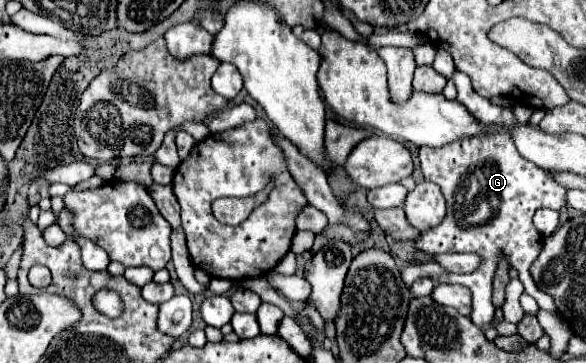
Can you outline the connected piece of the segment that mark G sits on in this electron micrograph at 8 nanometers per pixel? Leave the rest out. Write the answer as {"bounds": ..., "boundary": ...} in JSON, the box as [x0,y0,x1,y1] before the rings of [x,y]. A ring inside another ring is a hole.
{"bounds":[416,72,568,328],"boundary":[[[454,72],[454,84],[458,90],[458,102],[464,104],[468,110],[474,112],[474,118],[478,124],[486,128],[486,132],[478,136],[466,136],[460,140],[454,140],[440,148],[420,148],[420,168],[426,180],[440,186],[444,198],[446,198],[446,218],[440,226],[432,228],[430,232],[422,232],[422,236],[416,240],[416,248],[430,254],[440,252],[476,252],[482,256],[482,266],[474,270],[472,274],[458,276],[458,284],[472,290],[472,314],[470,320],[484,328],[492,322],[494,316],[494,304],[492,304],[492,280],[496,274],[498,264],[502,258],[508,260],[510,268],[518,270],[518,278],[524,284],[526,292],[536,298],[538,306],[550,312],[556,312],[554,300],[546,296],[544,292],[538,292],[528,268],[540,254],[544,242],[538,230],[532,224],[532,216],[538,208],[554,208],[560,210],[566,206],[566,194],[568,188],[558,184],[546,170],[538,168],[536,164],[524,160],[512,140],[510,130],[514,126],[520,126],[516,120],[512,108],[502,108],[490,104],[486,98],[478,96],[474,88],[470,86],[470,78],[462,72]],[[490,126],[502,126],[500,132],[488,132]],[[462,180],[466,180],[464,188],[464,202],[462,202]],[[470,182],[476,182],[476,186],[470,186]],[[486,204],[488,218],[486,222],[480,222],[480,208]]]}

